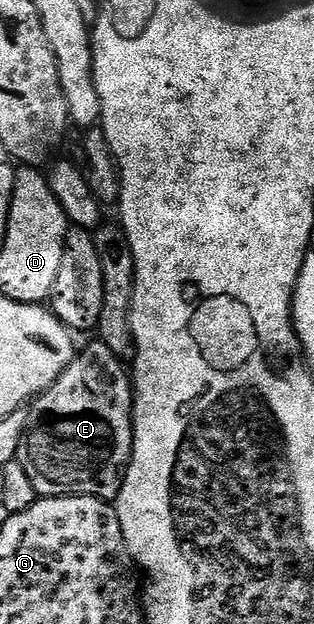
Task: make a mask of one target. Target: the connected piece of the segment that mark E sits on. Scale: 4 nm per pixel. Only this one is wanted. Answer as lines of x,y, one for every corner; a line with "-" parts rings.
93,339
88,346
81,348
77,352
76,357
62,371
60,378
39,397
31,402
28,409
28,418
26,419
26,427
22,431
22,439
18,443
18,451
16,452
16,460
22,463
22,468
26,471
26,475
30,475
30,483
34,483
34,491
40,497
96,497
100,501
109,503
115,502
116,497
120,493
120,489
124,485
124,475
128,467
129,461
132,460
132,438
134,436
134,390
130,380
129,370
126,368
125,362
121,358
114,355
114,351
110,351
110,347
106,347
106,343
99,339

